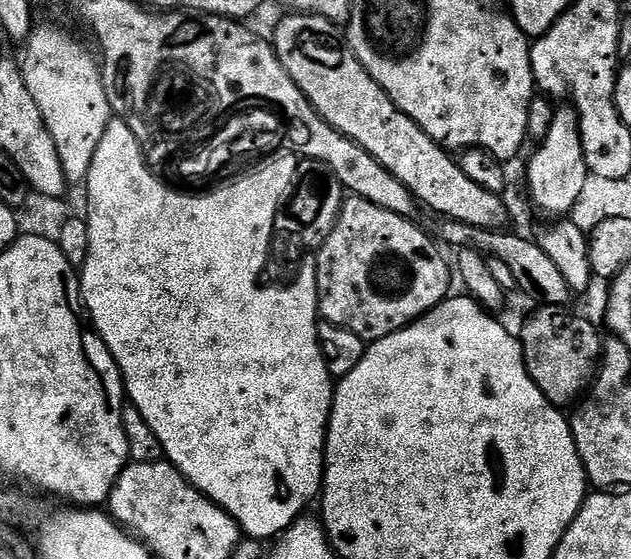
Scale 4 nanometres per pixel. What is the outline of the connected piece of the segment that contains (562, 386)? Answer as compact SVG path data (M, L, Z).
M543 305L537 311L519 331L525 367L544 396L564 408L582 394L585 381L594 374L603 350L603 337L589 320L569 312L568 308Z

